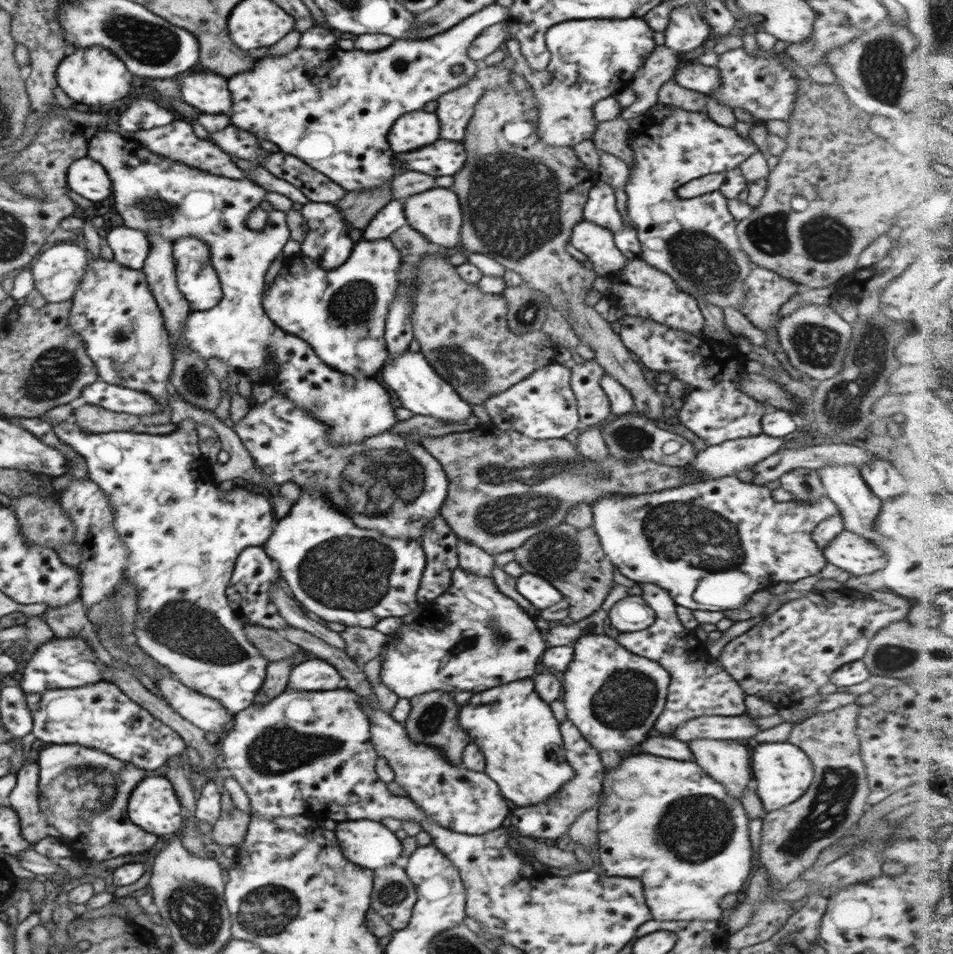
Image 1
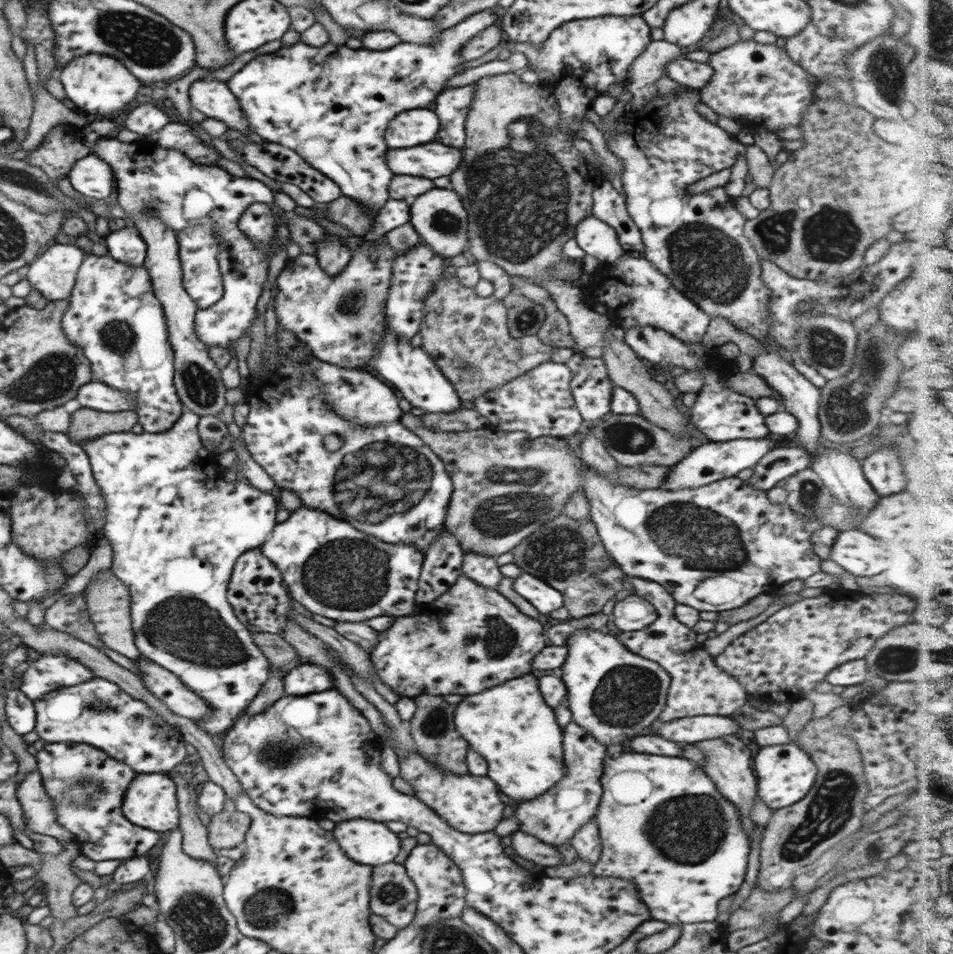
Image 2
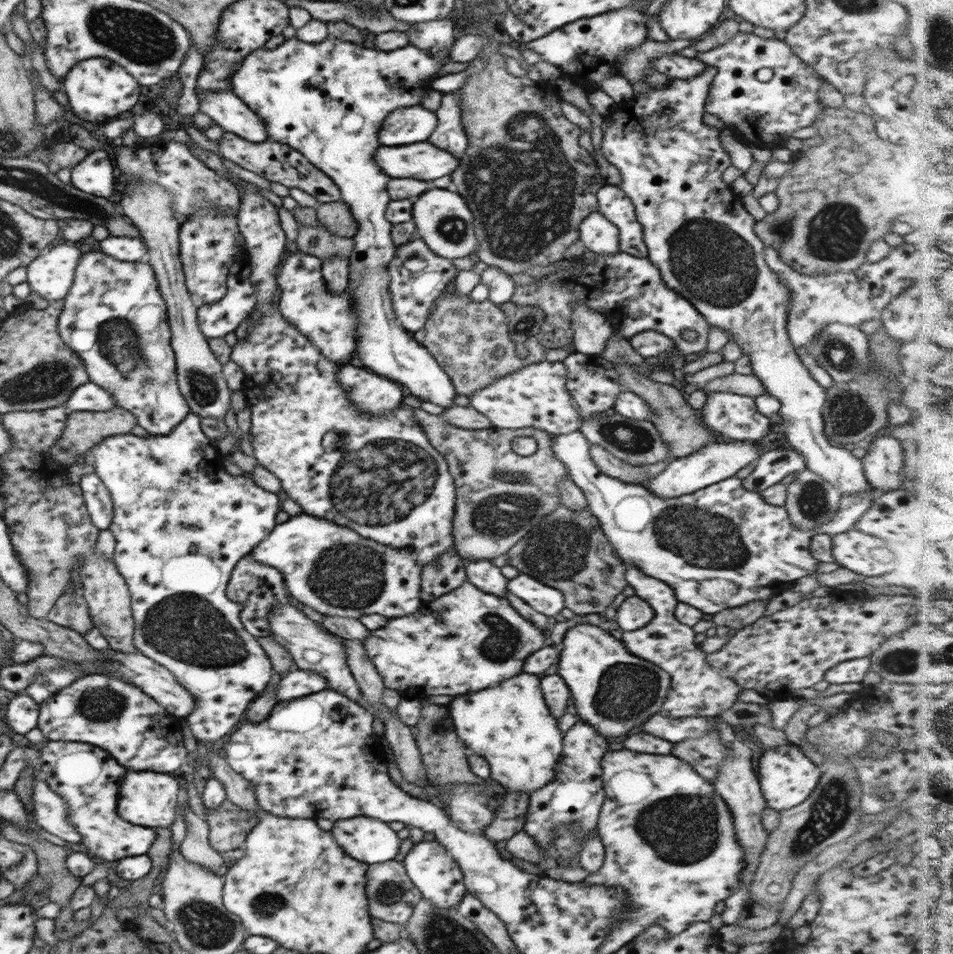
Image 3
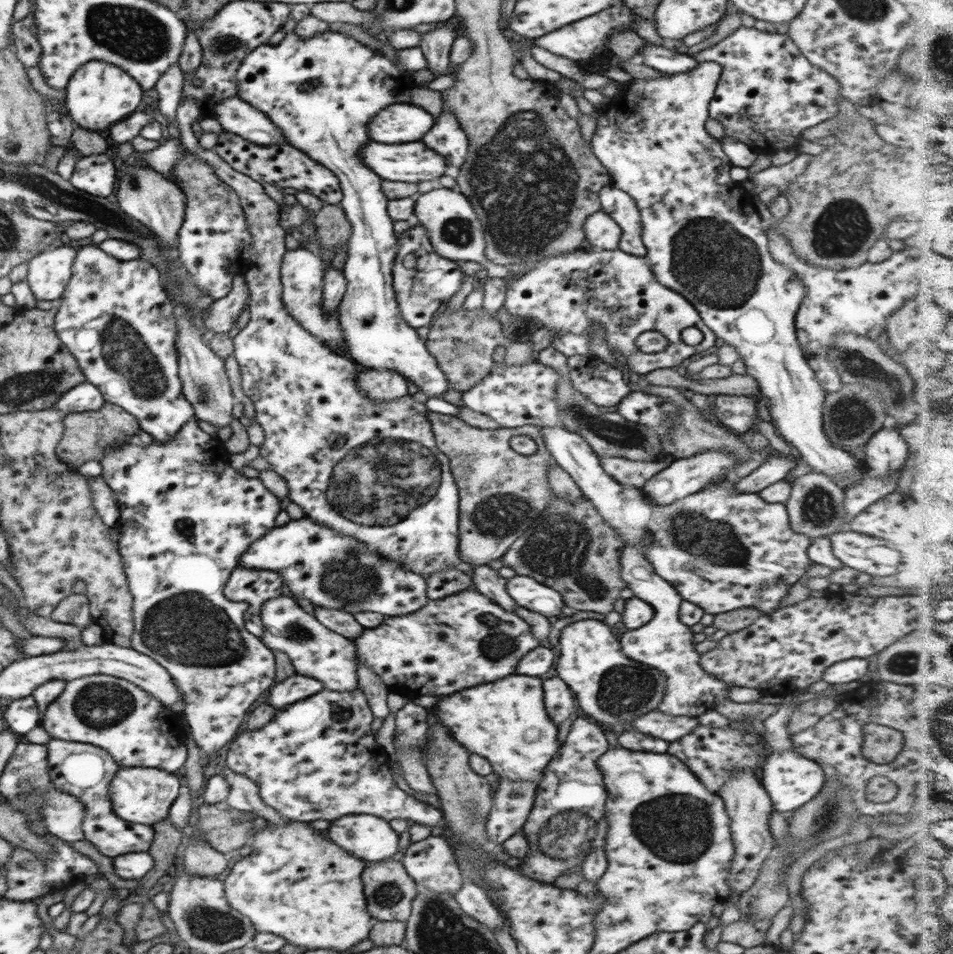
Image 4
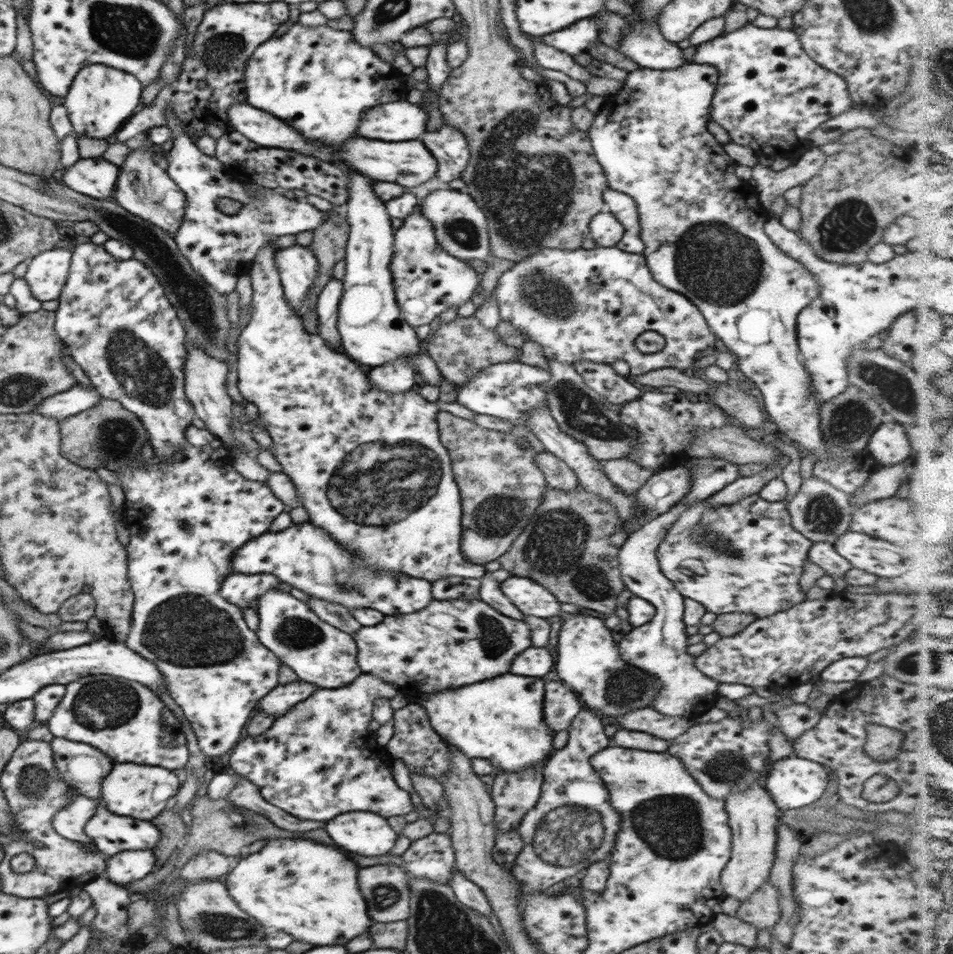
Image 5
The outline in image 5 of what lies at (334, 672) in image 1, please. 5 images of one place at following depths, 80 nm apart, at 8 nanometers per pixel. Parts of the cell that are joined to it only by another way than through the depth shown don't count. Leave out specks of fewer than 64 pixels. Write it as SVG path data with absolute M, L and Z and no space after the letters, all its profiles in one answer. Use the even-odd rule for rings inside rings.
M298 680L294 682L279 684L273 688L263 699L260 699L256 709L258 712L266 712L272 718L280 718L286 716L290 709L296 704L302 703L315 690L315 684Z

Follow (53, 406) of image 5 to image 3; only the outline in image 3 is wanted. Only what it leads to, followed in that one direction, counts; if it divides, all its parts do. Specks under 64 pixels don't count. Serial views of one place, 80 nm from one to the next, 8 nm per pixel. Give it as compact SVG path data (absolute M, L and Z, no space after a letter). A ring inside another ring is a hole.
M88 381L78 386L70 398L62 404L73 411L104 411L116 406L114 397L101 386Z

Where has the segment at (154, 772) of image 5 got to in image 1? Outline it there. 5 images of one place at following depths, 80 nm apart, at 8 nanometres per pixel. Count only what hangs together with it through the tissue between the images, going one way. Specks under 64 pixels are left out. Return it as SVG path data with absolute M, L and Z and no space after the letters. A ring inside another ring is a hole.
M145 777L129 800L128 814L134 824L156 838L172 832L179 834L184 825L181 804L165 777Z

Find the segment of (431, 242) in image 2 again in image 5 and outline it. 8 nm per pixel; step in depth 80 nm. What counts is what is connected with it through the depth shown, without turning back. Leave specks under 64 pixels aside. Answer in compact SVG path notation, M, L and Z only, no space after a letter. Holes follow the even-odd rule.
M451 188L434 190L423 198L419 209L422 216L432 223L434 233L436 233L436 241L444 252L464 262L470 260L486 261L486 257L491 253L488 221L486 215L468 193Z

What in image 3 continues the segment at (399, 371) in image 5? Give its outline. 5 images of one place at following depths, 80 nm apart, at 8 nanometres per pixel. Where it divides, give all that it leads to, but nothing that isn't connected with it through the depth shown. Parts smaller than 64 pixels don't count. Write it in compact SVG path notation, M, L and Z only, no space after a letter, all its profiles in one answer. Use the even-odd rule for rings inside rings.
M352 363L338 370L338 382L347 398L372 416L385 416L402 403L404 390L398 381L372 373L361 365Z

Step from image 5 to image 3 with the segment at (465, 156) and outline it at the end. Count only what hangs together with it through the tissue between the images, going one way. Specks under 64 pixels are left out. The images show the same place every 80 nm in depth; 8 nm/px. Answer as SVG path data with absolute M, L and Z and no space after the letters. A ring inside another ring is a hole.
M460 93L442 94L440 107L435 111L437 125L434 136L429 136L428 140L438 148L446 148L448 152L456 154L458 160L467 149L467 134L461 126L461 100Z

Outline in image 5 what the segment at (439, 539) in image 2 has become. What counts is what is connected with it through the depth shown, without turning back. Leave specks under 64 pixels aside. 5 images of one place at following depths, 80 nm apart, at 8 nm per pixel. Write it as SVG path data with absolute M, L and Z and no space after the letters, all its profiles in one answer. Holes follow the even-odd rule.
M447 576L432 581L432 596L436 600L475 599L479 598L480 581L477 578Z

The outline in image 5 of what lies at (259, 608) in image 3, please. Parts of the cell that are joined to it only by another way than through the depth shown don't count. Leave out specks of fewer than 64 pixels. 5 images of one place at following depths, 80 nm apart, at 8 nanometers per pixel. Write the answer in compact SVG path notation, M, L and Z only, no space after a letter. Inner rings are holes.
M230 573L222 583L221 595L241 608L248 628L256 633L259 627L257 598L282 586L281 580L271 574Z

